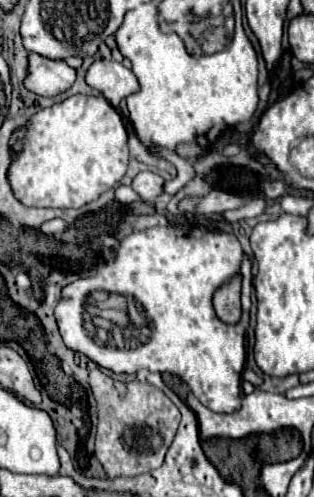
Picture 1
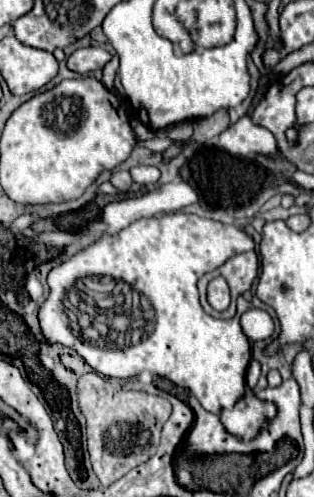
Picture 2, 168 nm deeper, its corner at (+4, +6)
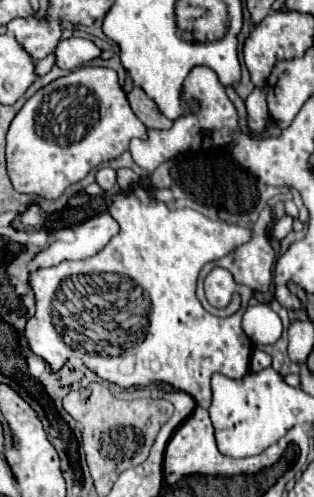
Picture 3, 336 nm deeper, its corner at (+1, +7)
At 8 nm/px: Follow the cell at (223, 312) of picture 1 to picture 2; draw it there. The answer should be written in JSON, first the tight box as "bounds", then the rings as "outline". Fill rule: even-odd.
{"bounds":[199,251,259,319],"outline":[[[249,251],[249,253],[239,253],[239,255],[231,257],[219,269],[215,269],[211,273],[205,273],[199,279],[199,293],[201,293],[201,305],[203,305],[203,309],[211,317],[217,317],[217,319],[231,319],[231,317],[235,317],[235,301],[237,301],[237,297],[241,293],[245,293],[247,289],[251,289],[251,283],[257,277],[257,267],[259,267],[257,253]],[[215,277],[223,277],[229,283],[229,287],[231,287],[231,305],[229,305],[227,311],[215,311],[209,305],[209,301],[207,301],[207,283],[211,279],[215,279]]]}

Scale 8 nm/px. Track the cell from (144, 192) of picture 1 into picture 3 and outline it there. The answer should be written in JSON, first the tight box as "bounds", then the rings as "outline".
{"bounds":[96,168,116,192],"outline":[[[100,168],[96,172],[96,184],[106,192],[112,190],[116,186],[116,172],[112,168]]]}

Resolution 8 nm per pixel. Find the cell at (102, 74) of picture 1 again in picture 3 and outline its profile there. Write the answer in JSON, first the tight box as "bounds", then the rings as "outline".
{"bounds":[54,36,100,70],"outline":[[[72,36],[72,38],[58,42],[58,46],[54,48],[54,56],[56,56],[58,68],[74,70],[74,68],[82,66],[84,62],[90,62],[92,58],[100,56],[100,48],[86,38]]]}

